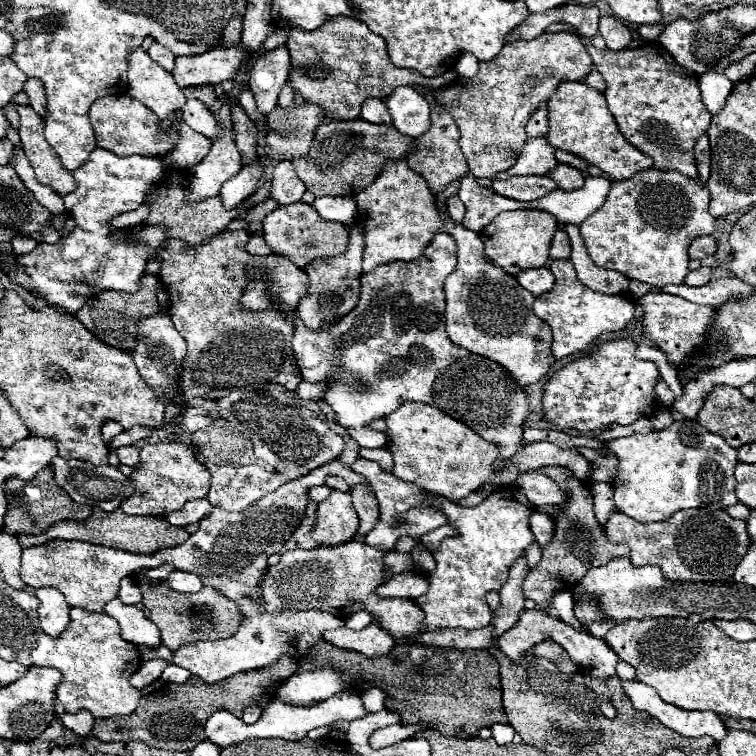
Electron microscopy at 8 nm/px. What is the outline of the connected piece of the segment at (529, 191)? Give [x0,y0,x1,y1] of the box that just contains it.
[492,175,556,201]

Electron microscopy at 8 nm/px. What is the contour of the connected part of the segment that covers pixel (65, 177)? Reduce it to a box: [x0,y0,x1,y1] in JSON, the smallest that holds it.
[12,103,76,195]

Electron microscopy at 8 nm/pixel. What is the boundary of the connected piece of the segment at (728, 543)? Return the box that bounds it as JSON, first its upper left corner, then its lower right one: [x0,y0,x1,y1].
[604,509,750,581]

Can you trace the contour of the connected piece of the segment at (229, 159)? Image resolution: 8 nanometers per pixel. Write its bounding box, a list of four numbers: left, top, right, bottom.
[188,129,242,201]

